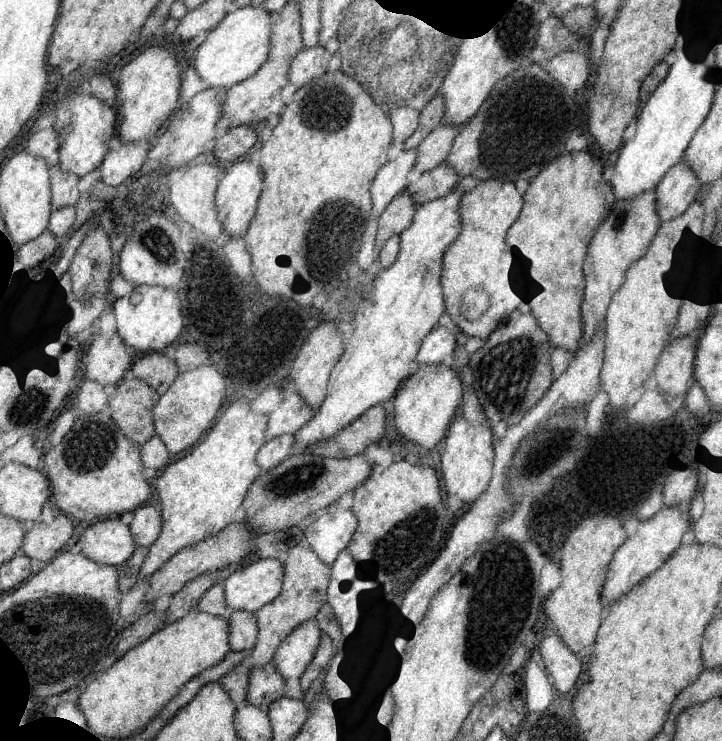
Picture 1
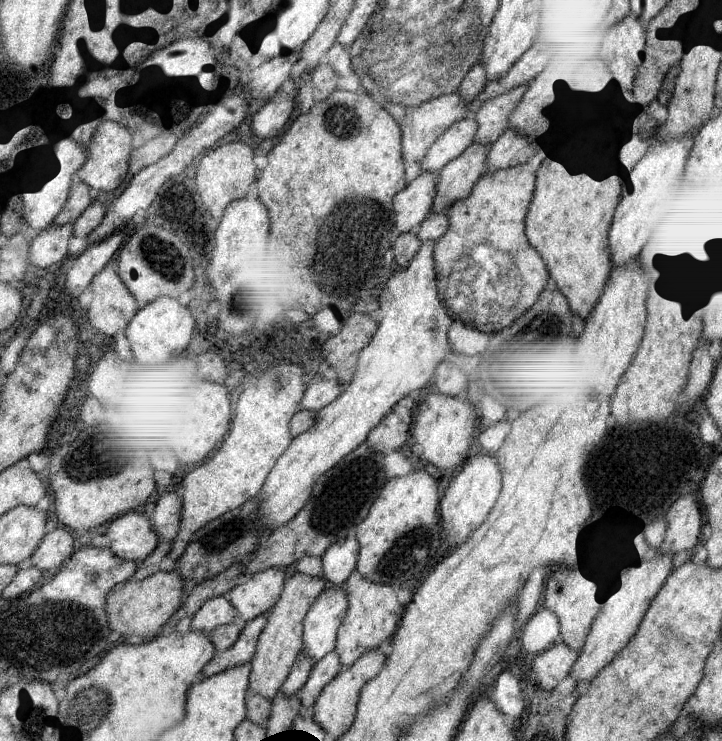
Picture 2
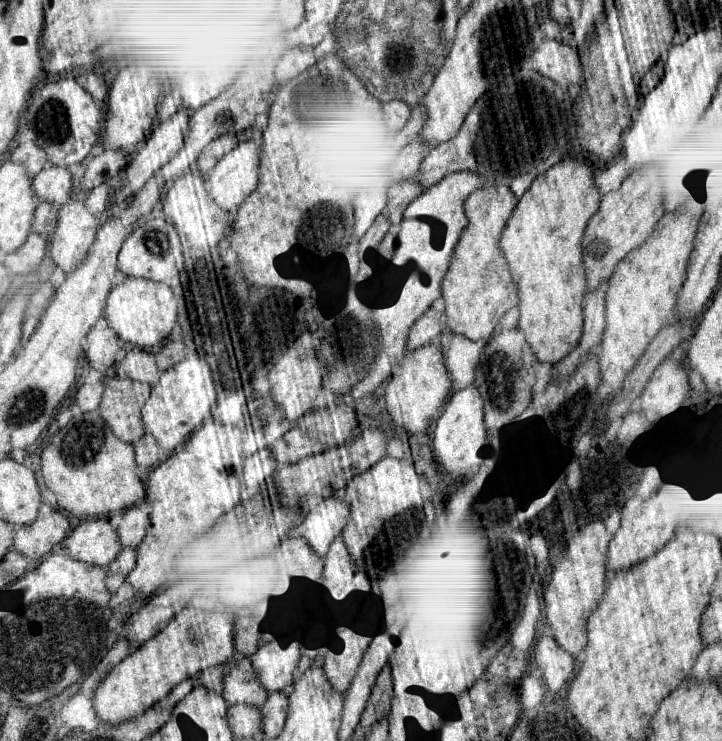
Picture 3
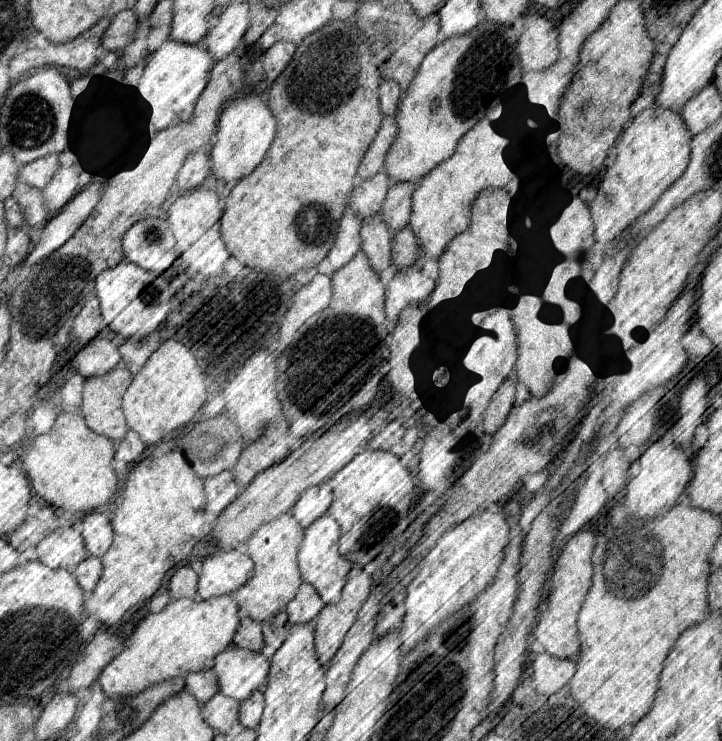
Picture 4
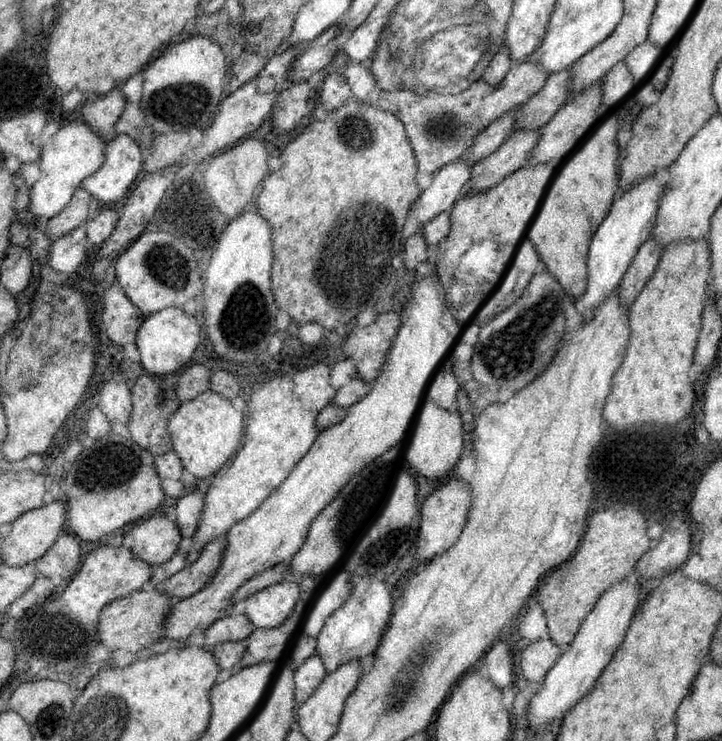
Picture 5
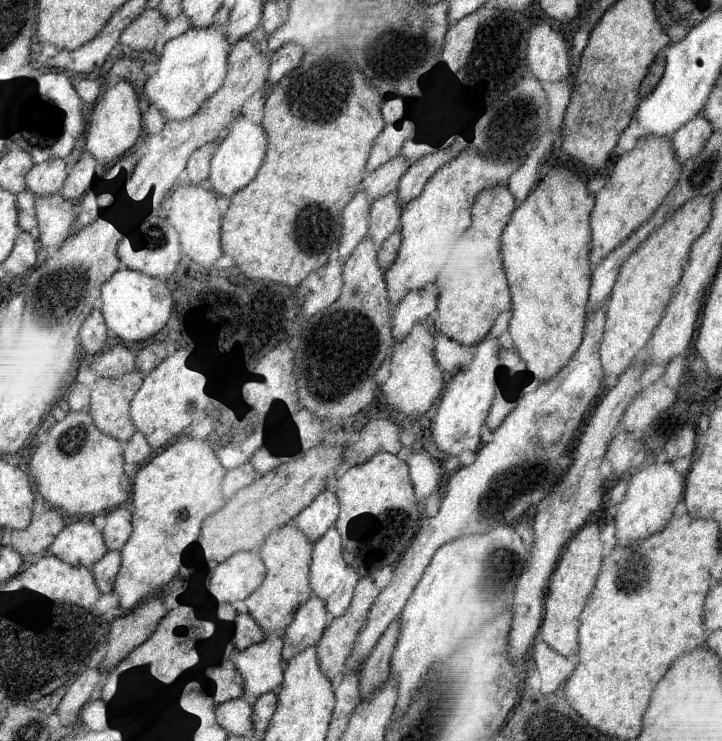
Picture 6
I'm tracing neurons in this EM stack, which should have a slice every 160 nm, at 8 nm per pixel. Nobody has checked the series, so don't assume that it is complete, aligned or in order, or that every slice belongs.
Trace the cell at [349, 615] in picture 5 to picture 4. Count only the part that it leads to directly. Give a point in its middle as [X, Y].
[321, 566]

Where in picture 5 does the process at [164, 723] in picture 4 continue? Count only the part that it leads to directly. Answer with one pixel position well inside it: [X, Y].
[240, 707]

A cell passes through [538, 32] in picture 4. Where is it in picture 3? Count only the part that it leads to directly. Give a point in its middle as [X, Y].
[556, 61]

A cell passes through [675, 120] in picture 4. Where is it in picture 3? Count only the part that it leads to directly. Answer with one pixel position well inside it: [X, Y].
[627, 216]

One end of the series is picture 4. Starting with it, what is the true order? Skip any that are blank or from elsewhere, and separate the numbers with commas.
4, 6, 3, 1, 2, 5

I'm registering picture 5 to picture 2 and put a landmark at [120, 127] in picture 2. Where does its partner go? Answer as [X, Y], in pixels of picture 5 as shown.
[124, 130]

